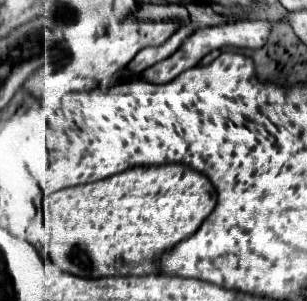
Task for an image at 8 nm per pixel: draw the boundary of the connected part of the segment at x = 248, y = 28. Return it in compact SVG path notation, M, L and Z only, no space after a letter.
M237 21L237 23L229 23L229 25L217 25L217 27L207 27L207 29L197 29L171 57L155 63L153 67L145 69L141 75L143 79L151 81L151 83L167 83L171 79L175 79L179 73L199 65L201 57L211 53L213 49L221 49L225 45L231 47L239 47L239 49L259 49L267 43L271 35L271 23L269 21Z

